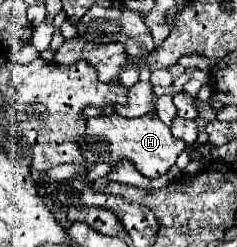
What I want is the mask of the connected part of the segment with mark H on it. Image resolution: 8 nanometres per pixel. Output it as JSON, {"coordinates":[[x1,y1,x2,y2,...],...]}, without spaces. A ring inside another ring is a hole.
{"coordinates":[[117,114,91,118,87,120,85,136,79,138,79,146,91,164,105,162,109,166,115,166,121,158,129,158,135,168,147,178,165,176,171,166,175,166,179,154,185,150,185,142,177,140,171,134,169,126,165,126,157,116,153,118,153,114,143,114,139,118,121,118]]}

